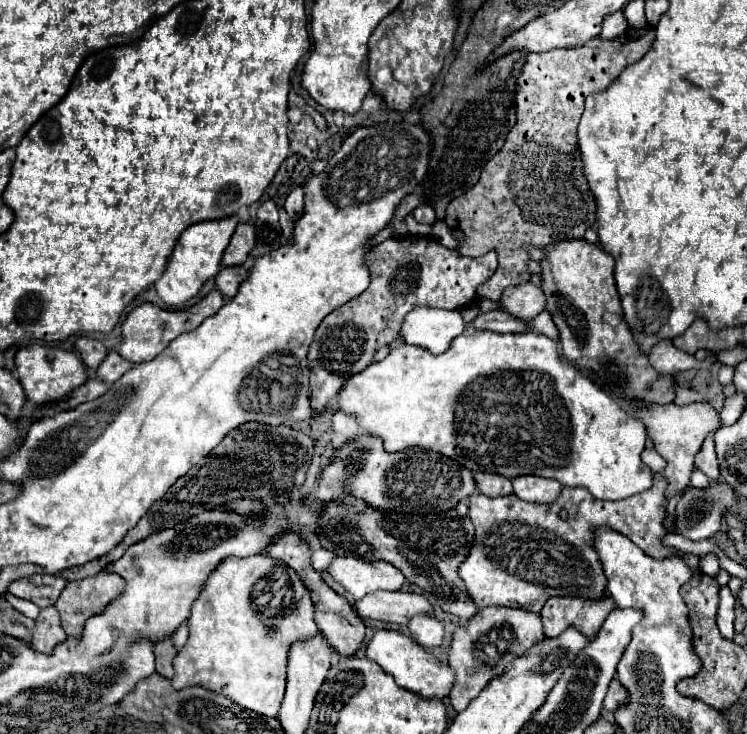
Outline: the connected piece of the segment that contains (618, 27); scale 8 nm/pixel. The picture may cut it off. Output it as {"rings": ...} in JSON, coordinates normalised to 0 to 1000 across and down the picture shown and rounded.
{"rings":[[[829,14],[829,16],[823,16],[823,19],[818,19],[818,22],[813,22],[813,25],[807,27],[802,52],[807,52],[807,54],[826,52],[829,46],[834,46],[834,41],[839,41],[839,27],[837,27],[834,16]]]}

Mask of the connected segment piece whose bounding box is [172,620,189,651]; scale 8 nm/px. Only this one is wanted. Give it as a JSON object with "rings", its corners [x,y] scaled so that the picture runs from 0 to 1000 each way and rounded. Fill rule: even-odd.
{"rings":[[[250,845],[242,850],[242,853],[230,865],[233,873],[233,881],[236,887],[240,887],[244,879],[248,879],[253,865]]]}

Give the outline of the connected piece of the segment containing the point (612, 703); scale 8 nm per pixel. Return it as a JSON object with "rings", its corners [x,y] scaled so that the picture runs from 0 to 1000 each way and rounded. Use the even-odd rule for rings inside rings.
{"rings":[[[821,924],[818,932],[815,932],[815,940],[813,940],[813,948],[810,948],[810,956],[807,956],[807,965],[818,973],[823,973],[829,965],[839,962],[839,940],[834,940],[834,932]]]}

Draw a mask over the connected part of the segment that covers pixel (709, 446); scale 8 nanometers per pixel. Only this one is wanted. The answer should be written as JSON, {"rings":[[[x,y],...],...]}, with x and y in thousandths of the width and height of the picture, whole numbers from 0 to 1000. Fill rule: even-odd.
{"rings":[[[949,591],[941,599],[936,619],[930,619],[930,638],[936,638],[952,654],[963,651],[963,632],[960,632],[960,621],[957,621],[957,610],[954,610],[954,591]]]}

